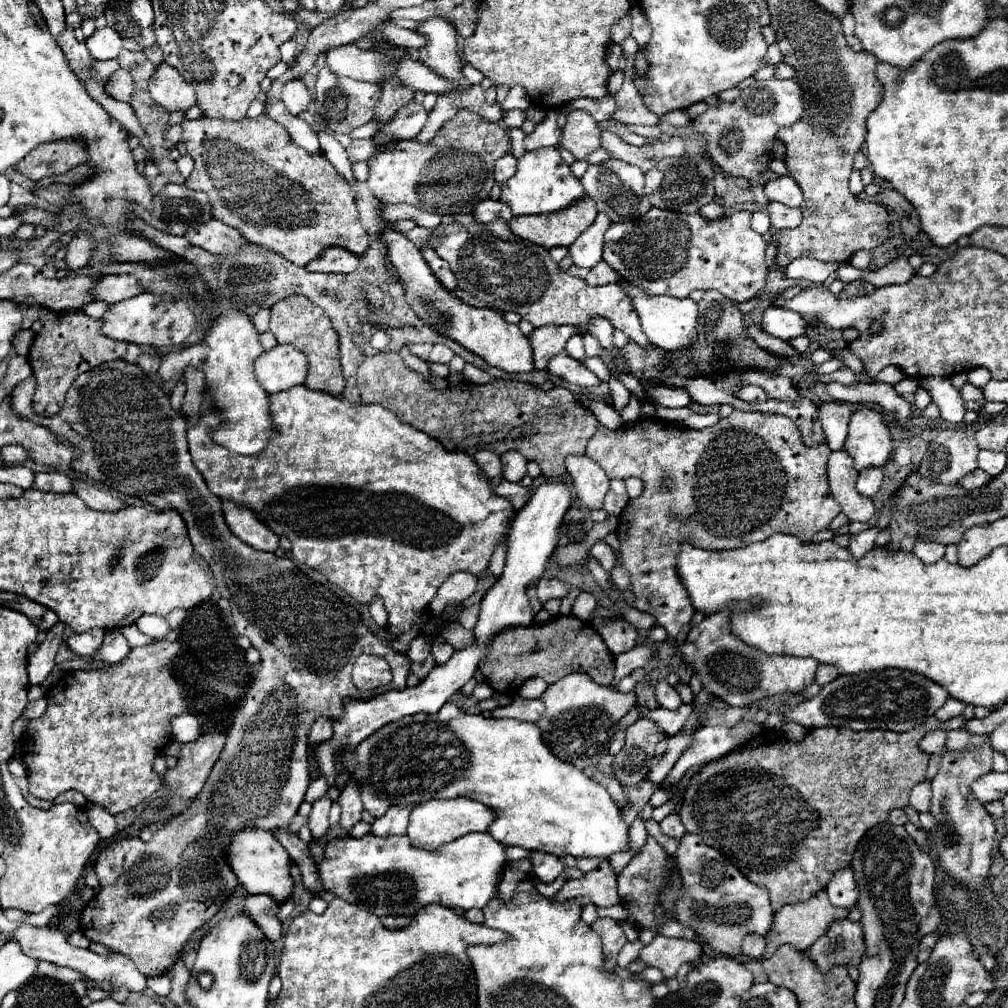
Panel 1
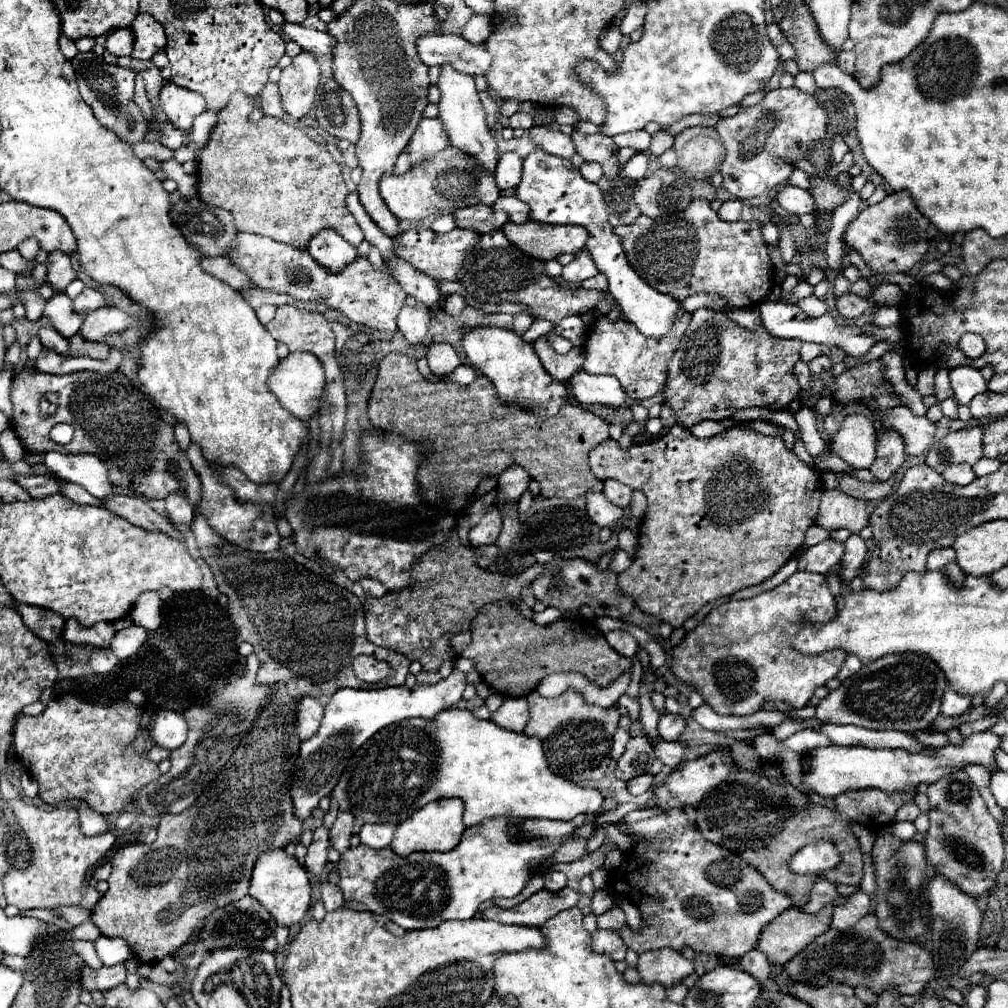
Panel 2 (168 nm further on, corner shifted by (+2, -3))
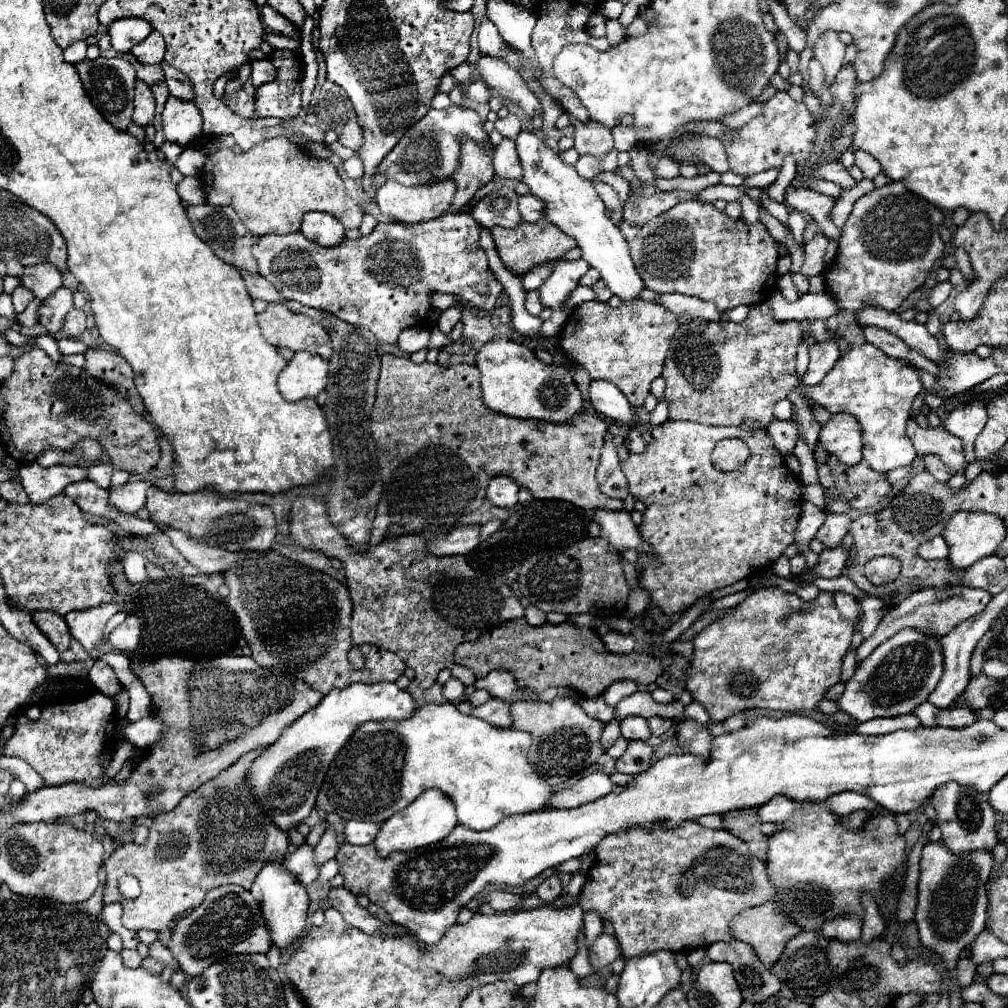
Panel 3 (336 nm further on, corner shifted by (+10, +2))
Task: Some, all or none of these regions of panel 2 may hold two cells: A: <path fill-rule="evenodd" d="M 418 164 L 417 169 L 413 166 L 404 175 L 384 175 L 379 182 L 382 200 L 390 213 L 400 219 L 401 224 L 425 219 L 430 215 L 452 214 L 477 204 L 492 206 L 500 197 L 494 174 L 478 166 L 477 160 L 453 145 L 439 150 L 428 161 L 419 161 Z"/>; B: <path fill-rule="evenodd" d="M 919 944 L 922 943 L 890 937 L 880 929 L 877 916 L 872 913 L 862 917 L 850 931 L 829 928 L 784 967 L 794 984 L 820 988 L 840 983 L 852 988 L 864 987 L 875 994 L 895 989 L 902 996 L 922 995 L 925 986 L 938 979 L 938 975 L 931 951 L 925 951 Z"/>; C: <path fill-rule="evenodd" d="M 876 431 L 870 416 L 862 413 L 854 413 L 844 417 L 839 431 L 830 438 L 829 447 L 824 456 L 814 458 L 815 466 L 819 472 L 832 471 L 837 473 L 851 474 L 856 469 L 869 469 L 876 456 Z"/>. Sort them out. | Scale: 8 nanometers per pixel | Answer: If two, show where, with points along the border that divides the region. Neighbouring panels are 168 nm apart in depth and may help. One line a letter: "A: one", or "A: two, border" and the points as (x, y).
A: one
B: one
C: two, border (829, 447), (831, 451), (855, 469)

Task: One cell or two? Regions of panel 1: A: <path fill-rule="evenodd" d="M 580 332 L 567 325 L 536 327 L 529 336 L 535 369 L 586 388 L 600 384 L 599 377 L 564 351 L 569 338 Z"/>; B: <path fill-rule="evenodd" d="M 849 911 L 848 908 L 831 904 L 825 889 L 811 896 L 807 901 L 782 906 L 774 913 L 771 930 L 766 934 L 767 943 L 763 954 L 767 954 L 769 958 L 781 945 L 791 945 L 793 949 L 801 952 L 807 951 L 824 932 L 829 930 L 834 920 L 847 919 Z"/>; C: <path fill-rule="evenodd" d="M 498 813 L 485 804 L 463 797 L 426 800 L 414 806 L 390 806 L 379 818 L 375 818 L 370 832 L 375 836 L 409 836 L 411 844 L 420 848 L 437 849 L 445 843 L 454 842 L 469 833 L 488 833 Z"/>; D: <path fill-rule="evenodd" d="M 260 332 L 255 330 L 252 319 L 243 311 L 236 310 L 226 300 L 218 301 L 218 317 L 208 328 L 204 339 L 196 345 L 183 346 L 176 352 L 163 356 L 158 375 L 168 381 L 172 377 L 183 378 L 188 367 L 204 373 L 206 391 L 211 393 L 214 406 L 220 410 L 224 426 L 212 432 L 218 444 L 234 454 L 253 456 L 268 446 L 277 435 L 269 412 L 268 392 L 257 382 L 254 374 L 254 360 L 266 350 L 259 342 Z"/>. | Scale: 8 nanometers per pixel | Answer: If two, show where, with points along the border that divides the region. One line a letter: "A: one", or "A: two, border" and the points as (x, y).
A: two, border (564, 351), (556, 353), (546, 363), (546, 370)
B: one
C: two, border (414, 806), (407, 820), (406, 834)
D: one

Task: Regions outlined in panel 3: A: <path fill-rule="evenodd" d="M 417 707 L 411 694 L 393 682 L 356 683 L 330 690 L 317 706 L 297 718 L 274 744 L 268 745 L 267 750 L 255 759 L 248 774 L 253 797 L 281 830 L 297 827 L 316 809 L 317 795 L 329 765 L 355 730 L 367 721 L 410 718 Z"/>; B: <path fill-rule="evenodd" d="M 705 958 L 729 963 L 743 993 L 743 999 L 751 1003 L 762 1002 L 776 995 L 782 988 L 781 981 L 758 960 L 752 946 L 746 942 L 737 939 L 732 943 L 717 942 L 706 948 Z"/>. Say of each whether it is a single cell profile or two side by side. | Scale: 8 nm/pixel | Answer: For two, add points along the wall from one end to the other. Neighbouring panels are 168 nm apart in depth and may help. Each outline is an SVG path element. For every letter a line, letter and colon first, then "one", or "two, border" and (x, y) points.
A: one
B: one

